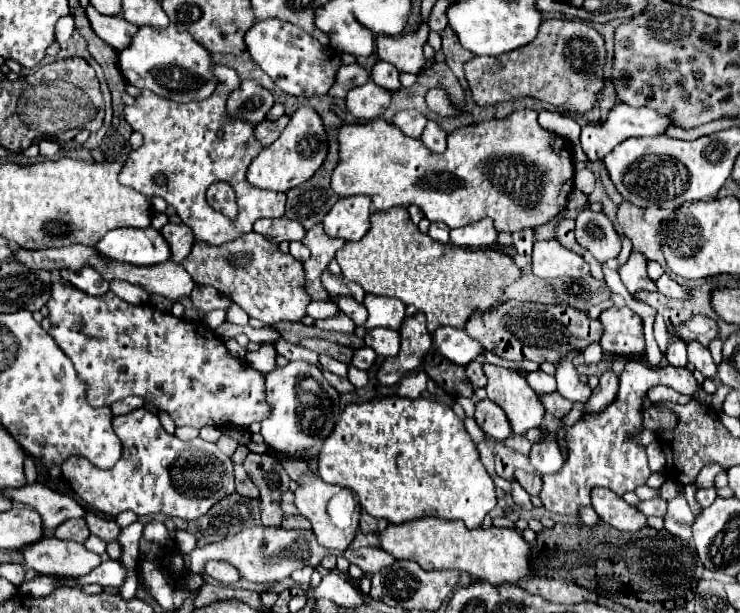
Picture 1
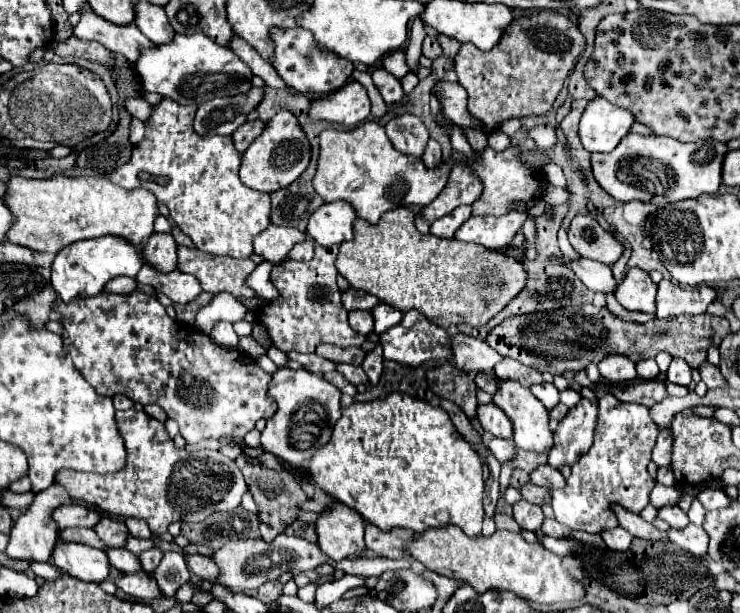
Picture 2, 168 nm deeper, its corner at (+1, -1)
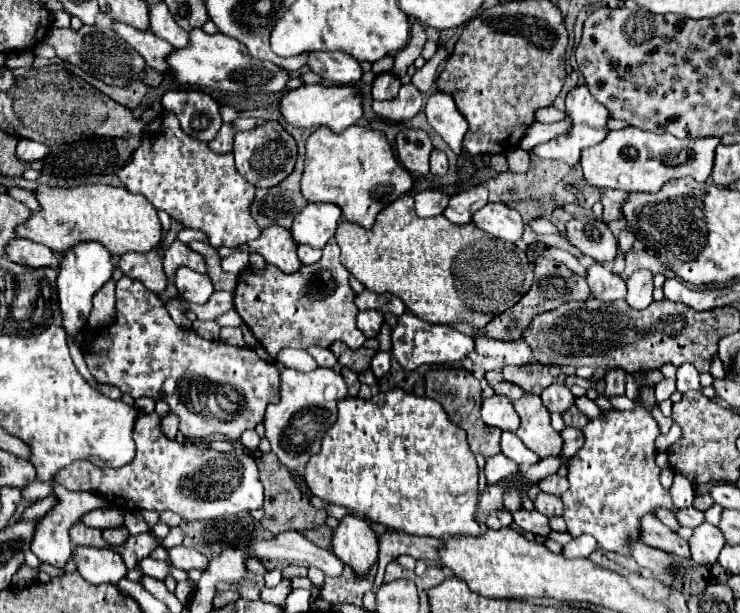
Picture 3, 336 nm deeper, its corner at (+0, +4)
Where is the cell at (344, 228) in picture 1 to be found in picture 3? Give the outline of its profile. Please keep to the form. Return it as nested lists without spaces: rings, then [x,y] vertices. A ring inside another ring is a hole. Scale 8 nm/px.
[[[308,204],[298,216],[294,216],[290,228],[294,244],[324,248],[334,238],[340,218],[342,212],[334,204]]]

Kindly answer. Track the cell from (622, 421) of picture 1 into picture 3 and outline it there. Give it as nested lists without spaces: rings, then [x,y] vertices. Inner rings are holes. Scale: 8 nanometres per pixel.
[[[636,402],[632,412],[614,410],[606,412],[604,420],[590,420],[582,434],[584,446],[568,464],[570,490],[562,494],[568,534],[572,538],[590,534],[606,552],[630,556],[630,542],[640,540],[640,518],[644,514],[652,514],[658,508],[678,514],[668,490],[660,484],[654,448],[654,440],[660,434],[658,424],[644,404]]]

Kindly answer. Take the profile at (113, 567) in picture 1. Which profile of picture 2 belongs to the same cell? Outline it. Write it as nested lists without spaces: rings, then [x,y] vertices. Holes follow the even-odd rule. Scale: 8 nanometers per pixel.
[[[31,563],[31,569],[37,577],[43,577],[43,579],[57,579],[61,577],[61,571],[57,567],[53,567],[51,563]]]

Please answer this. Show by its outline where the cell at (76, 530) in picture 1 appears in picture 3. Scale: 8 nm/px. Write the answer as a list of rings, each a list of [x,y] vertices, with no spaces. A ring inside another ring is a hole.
[[[82,522],[74,524],[72,530],[70,530],[70,538],[72,538],[72,544],[74,546],[96,546],[96,548],[102,548],[102,546],[108,546],[102,538],[102,532],[98,528],[90,528]]]

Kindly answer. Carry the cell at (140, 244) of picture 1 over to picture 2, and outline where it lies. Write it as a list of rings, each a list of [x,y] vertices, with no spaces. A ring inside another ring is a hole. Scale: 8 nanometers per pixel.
[[[101,237],[101,239],[87,239],[61,249],[55,255],[51,267],[51,283],[61,301],[71,301],[75,297],[95,297],[107,281],[119,275],[135,277],[139,269],[145,265],[141,257],[141,245],[129,245],[129,241],[121,241],[121,237]]]

